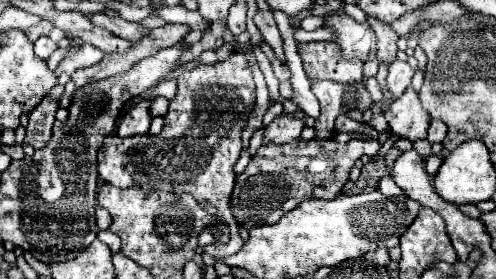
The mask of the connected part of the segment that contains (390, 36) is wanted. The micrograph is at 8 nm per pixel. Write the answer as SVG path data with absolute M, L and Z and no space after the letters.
M368 18L368 22L378 36L378 60L384 62L386 66L390 66L396 58L396 52L398 52L398 46L396 46L398 34L388 24L380 24L380 22L370 20L370 18Z

